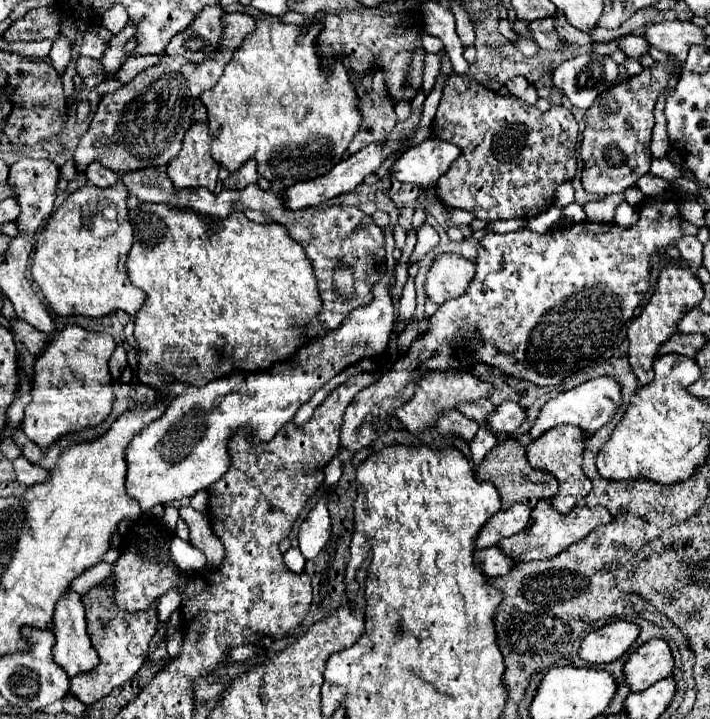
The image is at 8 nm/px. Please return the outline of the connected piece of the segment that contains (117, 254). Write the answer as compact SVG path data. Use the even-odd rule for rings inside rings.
M122 181L108 189L84 185L68 193L64 203L50 215L44 231L36 235L32 279L54 313L102 317L122 309L134 317L140 311L146 293L128 283L124 265L132 247L126 197L128 191Z

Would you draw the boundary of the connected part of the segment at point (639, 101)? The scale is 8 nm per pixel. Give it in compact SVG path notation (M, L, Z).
M656 63L654 67L646 67L640 75L634 75L626 79L624 83L612 85L608 91L600 93L596 97L594 105L586 111L584 115L584 133L582 133L582 143L580 143L580 155L584 161L582 167L582 187L588 193L594 195L612 195L612 193L624 193L628 187L636 185L636 181L650 171L652 163L652 153L650 153L650 143L652 143L652 127L654 127L654 105L656 99L662 91L670 87L670 81L678 81L678 71L674 71L668 63Z

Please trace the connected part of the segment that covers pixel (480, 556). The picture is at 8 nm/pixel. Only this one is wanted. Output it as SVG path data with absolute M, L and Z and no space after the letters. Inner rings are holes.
M498 547L474 551L474 561L476 561L476 567L480 567L480 571L486 577L500 577L500 575L508 573L514 565L514 561L510 557L506 557Z

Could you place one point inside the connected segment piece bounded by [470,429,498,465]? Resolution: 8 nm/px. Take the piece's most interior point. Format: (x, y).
(480, 446)

